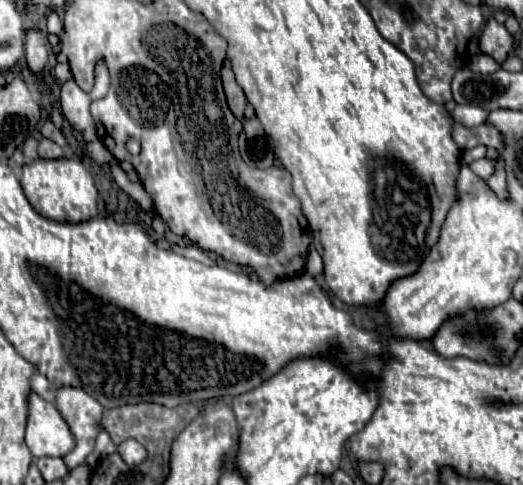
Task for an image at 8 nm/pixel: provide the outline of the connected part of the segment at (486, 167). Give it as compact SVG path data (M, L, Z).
M488 158L474 160L474 162L470 164L470 168L472 168L472 172L474 172L474 174L478 174L480 178L488 180L488 178L492 176L492 172L494 172L494 160L488 160Z

